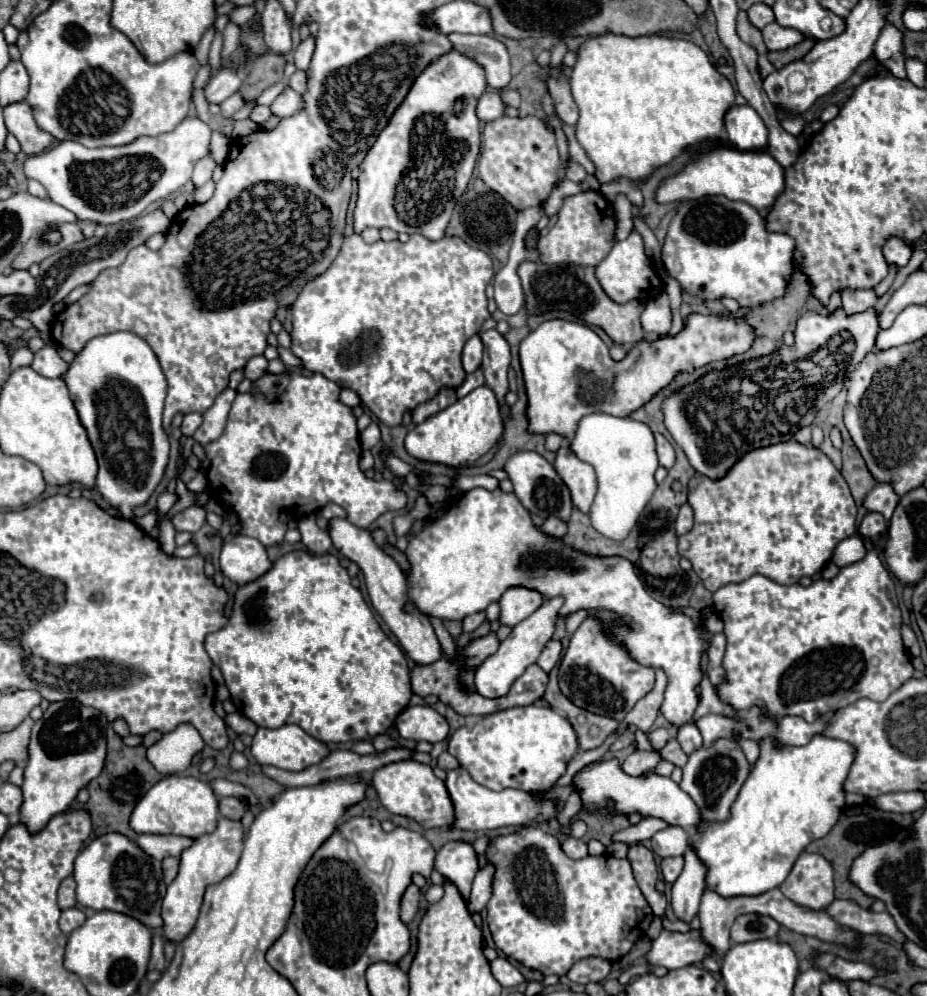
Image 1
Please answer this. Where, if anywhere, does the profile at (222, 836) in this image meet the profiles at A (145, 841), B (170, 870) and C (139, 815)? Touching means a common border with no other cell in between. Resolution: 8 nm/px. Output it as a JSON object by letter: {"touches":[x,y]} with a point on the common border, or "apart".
{"A":{"touches":[187,847]},"B":{"touches":[177,872]},"C":{"touches":[211,832]}}

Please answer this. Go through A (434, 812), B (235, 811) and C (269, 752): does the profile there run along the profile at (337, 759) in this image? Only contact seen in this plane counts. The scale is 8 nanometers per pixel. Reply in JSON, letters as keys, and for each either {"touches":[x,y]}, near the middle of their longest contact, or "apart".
{"A":{"touches":[390,763]},"B":"apart","C":{"touches":[296,771]}}

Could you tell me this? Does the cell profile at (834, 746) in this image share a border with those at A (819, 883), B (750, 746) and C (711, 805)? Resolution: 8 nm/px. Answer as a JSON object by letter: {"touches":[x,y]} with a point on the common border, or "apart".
{"A":{"touches":[791,868]},"B":{"touches":[757,756]},"C":{"touches":[731,804]}}

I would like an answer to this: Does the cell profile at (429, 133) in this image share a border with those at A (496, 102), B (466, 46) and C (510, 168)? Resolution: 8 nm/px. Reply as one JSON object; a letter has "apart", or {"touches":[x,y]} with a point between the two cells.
{"A":{"touches":[476,106]},"B":{"touches":[476,62]},"C":{"touches":[476,162]}}

